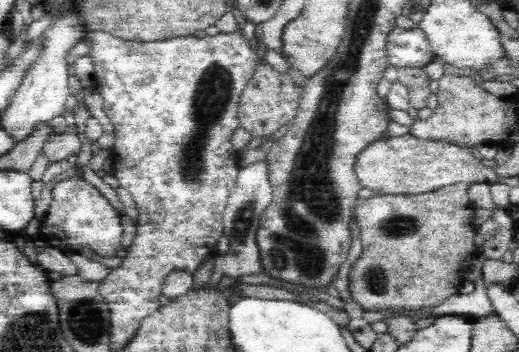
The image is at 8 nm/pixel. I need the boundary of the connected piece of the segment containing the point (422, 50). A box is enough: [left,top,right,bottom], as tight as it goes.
[386,27,436,68]

